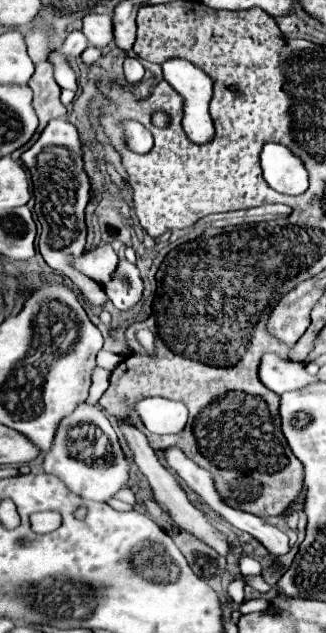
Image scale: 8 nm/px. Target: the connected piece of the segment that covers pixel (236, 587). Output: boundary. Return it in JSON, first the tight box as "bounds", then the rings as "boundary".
{"bounds":[228,578,246,604],"boundary":[[[240,578],[231,582],[228,586],[228,594],[231,599],[236,604],[241,604],[244,601],[244,586],[246,585],[244,578]]]}

